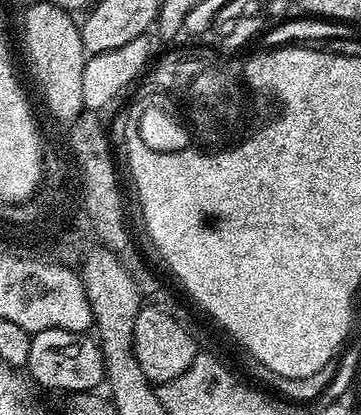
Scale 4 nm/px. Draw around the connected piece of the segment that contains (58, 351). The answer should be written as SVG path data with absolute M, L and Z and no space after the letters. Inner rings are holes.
M43 330L34 332L31 336L31 354L27 365L28 375L34 385L42 389L54 388L60 394L72 394L74 392L92 392L102 387L105 380L105 357L101 354L100 343L92 335L83 332L71 332L69 330Z

